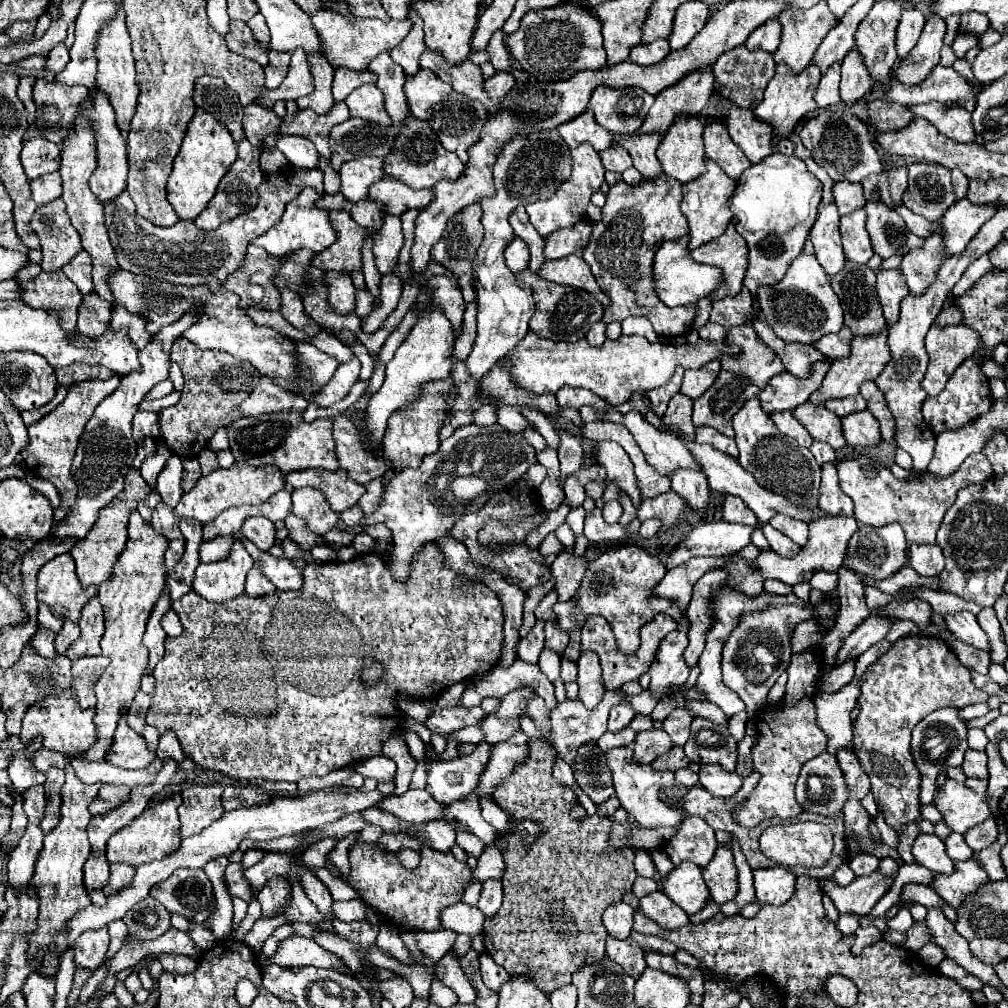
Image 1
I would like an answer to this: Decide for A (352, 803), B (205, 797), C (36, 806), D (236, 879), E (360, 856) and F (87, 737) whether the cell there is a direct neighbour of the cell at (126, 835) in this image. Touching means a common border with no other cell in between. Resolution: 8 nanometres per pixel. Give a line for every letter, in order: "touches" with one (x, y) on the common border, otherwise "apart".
A: touches (162, 858)
B: touches (178, 816)
C: apart
D: apart
E: apart
F: apart

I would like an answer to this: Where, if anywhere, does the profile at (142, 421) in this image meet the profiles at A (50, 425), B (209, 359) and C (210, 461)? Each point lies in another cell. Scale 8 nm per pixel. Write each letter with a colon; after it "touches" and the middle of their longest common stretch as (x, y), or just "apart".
A: apart
B: touches (159, 427)
C: apart

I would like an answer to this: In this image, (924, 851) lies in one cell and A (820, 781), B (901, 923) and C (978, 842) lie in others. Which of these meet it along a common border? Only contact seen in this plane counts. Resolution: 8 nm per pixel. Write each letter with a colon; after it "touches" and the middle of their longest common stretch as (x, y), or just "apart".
A: apart
B: apart
C: apart

